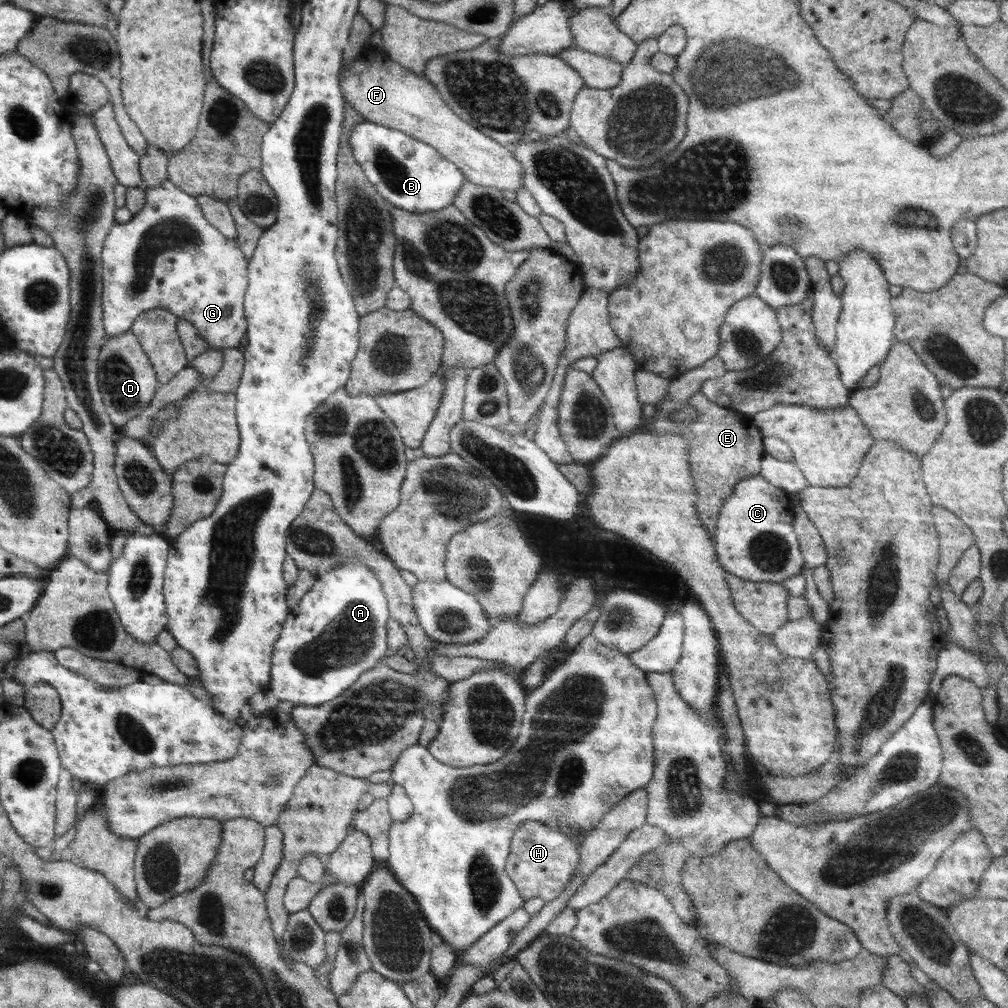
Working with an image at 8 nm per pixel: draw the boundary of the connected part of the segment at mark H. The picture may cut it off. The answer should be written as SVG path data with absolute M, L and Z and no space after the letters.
M524 821L515 830L505 872L525 900L541 898L545 903L559 897L578 869L581 858L579 847L553 825L538 821Z

